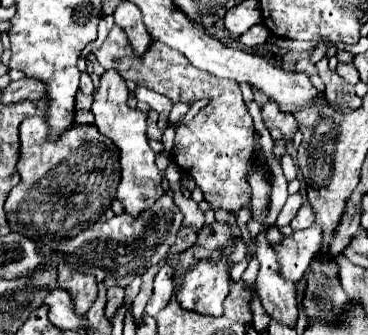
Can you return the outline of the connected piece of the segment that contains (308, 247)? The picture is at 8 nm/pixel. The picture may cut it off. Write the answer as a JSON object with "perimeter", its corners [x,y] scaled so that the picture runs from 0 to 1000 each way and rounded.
{"perimeter":[[[848,669],[832,687],[766,710],[761,728],[745,728],[739,740],[755,764],[766,830],[788,842],[810,842],[837,806],[848,770],[864,758],[870,722],[875,722],[875,687],[864,669]]]}

